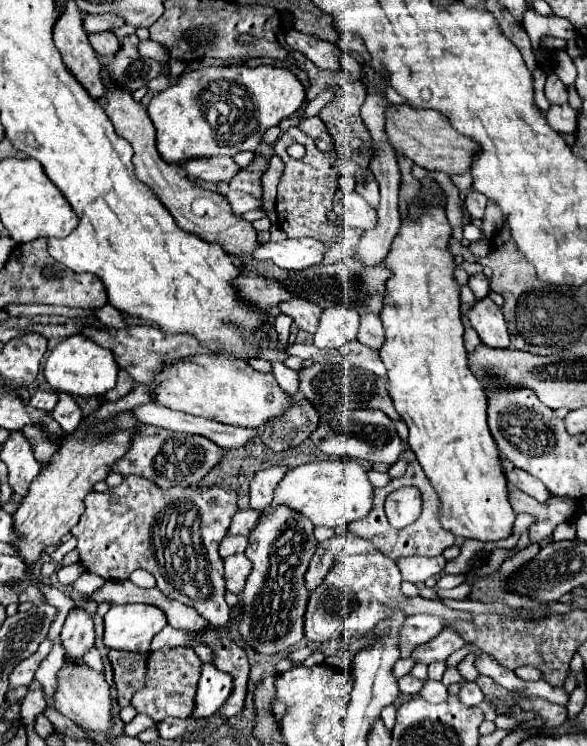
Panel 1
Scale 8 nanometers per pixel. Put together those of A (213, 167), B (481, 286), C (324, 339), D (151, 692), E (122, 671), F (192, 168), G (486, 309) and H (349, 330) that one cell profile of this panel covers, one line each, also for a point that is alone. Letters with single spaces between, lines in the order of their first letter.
A F
B
C H
D
E
G

